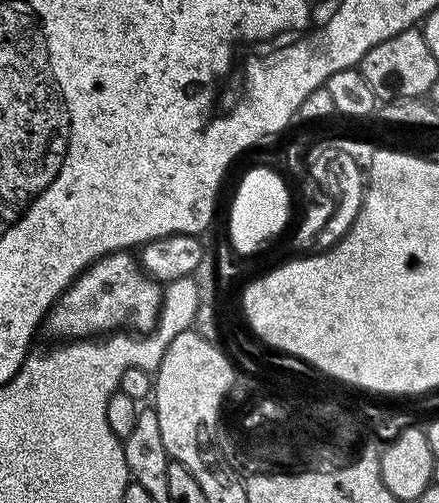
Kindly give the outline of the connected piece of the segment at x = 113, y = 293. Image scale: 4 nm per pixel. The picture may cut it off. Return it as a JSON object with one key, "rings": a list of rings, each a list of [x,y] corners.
{"rings":[[[115,252],[86,267],[51,306],[48,315],[51,332],[59,334],[62,340],[86,340],[103,332],[117,331],[125,327],[122,326],[125,322],[130,326],[153,327],[160,313],[160,298],[159,295],[157,298],[154,294],[142,294],[147,279],[130,256],[126,252]]]}

